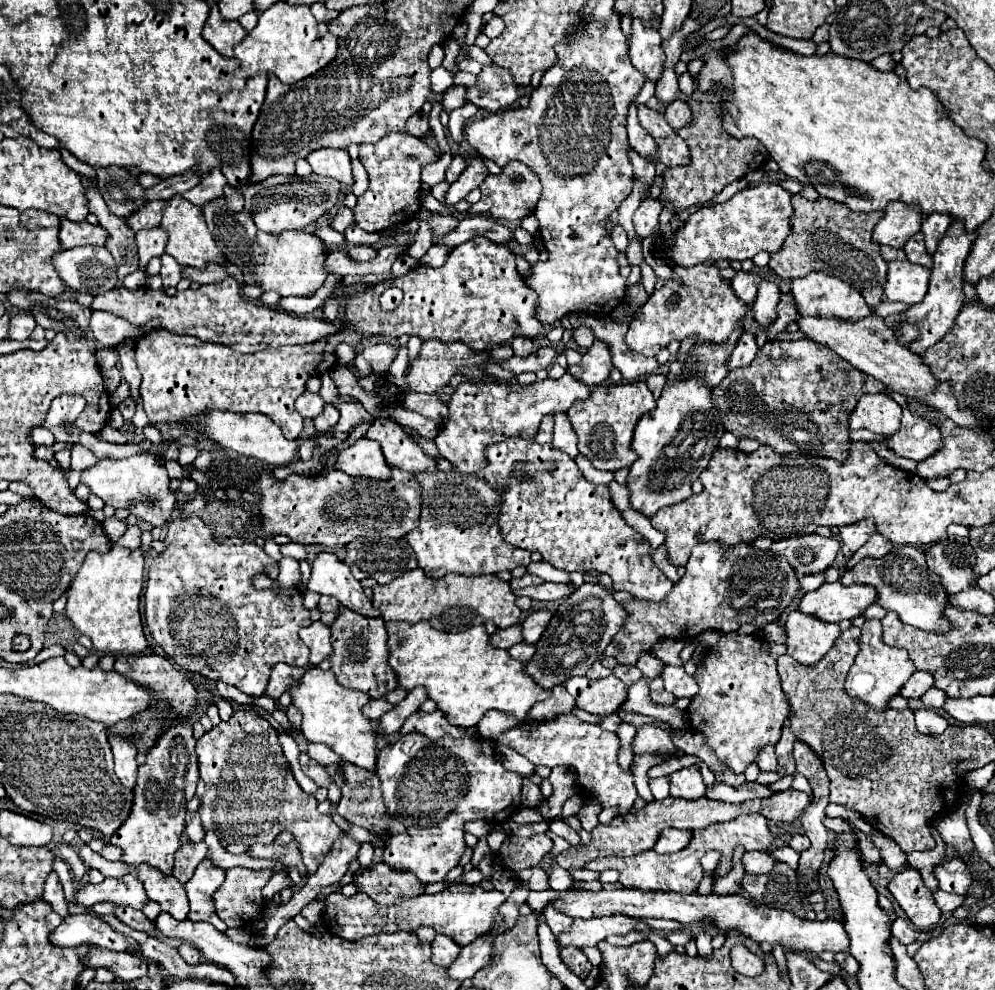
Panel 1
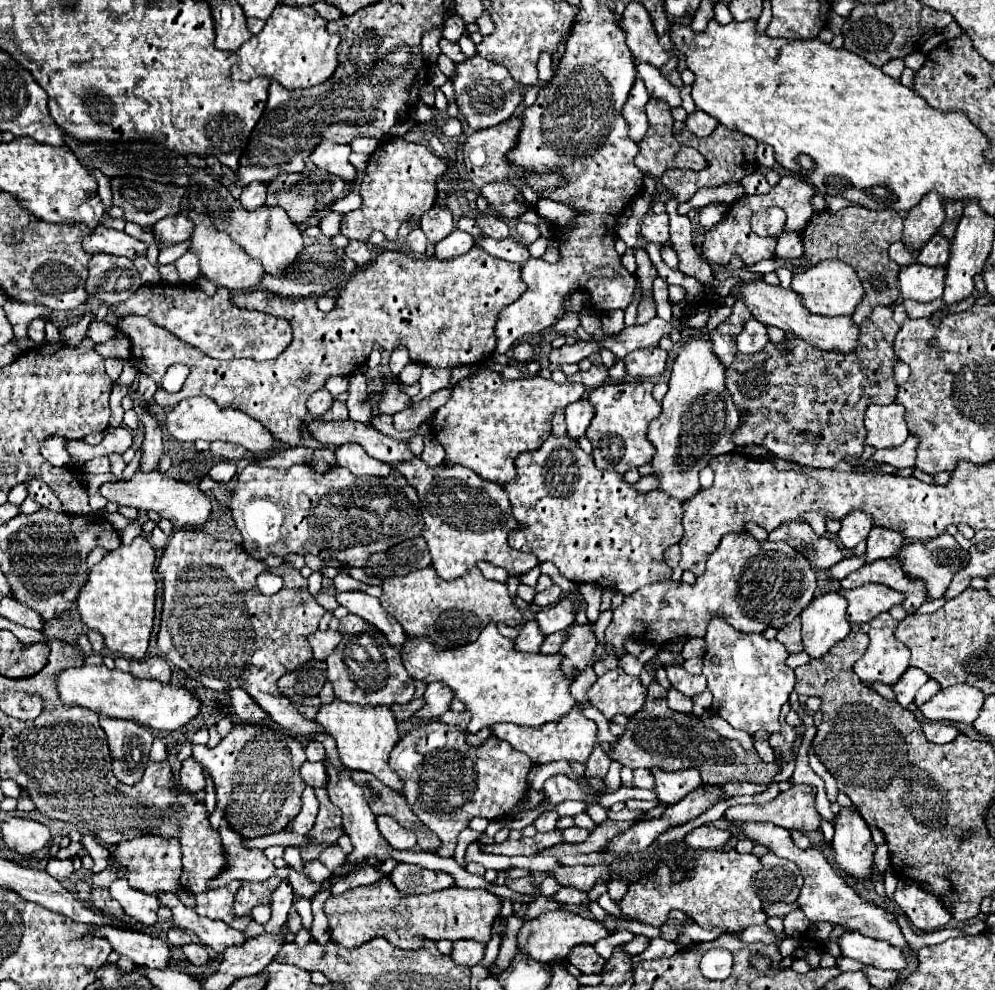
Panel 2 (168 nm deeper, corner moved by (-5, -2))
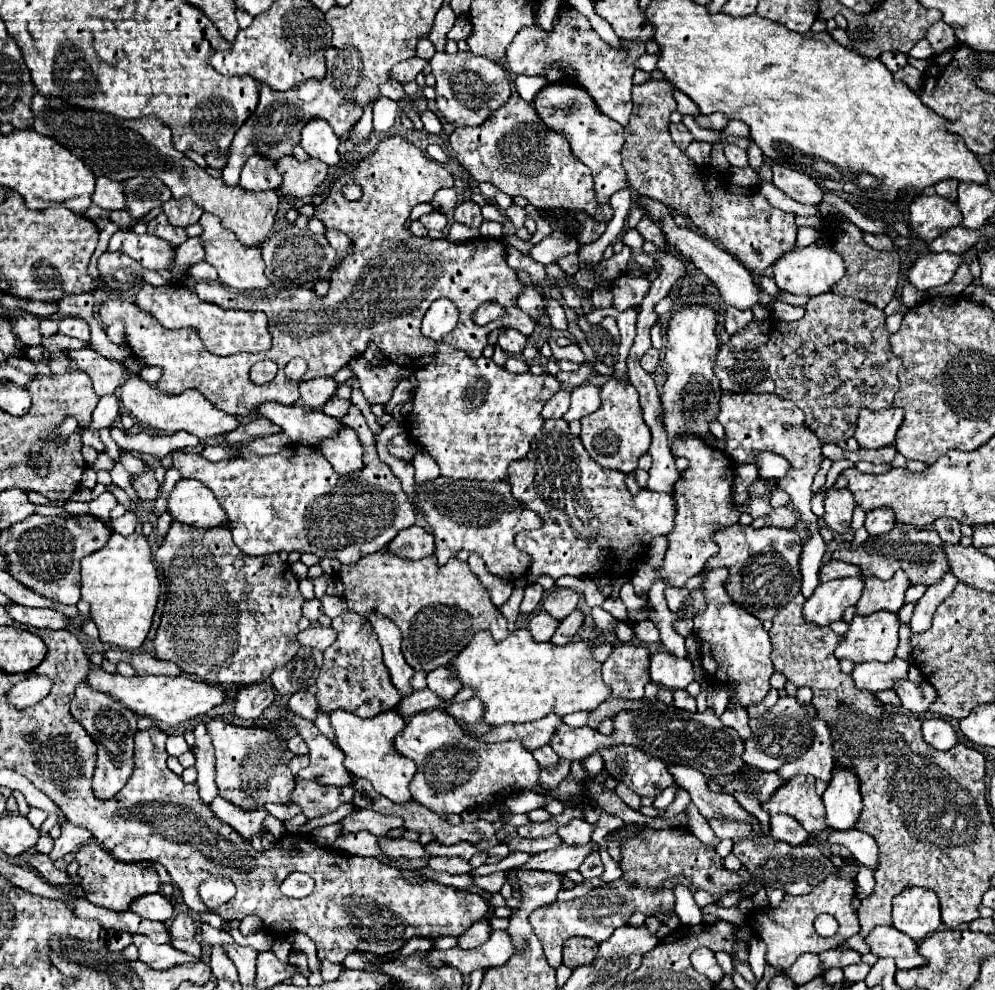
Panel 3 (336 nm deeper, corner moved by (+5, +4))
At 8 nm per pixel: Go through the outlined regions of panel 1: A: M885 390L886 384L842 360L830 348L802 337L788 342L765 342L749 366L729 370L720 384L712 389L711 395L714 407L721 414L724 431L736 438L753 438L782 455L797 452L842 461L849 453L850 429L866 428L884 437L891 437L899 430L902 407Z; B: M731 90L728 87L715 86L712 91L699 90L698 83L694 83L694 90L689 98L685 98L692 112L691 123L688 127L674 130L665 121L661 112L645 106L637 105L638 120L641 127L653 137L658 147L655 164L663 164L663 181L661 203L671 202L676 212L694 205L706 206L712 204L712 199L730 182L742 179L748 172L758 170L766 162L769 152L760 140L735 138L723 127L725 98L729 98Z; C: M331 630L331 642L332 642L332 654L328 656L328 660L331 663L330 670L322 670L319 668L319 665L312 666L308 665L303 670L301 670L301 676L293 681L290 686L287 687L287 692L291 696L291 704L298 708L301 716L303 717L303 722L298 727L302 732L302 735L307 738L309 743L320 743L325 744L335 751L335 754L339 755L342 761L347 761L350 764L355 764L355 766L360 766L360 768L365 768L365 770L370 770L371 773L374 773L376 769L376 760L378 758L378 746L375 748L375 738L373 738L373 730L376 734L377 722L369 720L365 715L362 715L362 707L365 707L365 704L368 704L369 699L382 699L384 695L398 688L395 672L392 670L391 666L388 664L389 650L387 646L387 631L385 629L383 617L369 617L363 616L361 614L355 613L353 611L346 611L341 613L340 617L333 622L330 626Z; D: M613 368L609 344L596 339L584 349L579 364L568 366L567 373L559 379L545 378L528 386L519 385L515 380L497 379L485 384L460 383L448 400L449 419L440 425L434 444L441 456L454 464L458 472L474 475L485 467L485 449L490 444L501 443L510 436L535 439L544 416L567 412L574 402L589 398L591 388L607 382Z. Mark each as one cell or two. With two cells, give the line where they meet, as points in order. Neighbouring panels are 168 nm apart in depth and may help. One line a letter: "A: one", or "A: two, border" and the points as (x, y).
A: two, border (884, 391), (865, 393), (856, 402), (848, 418), (848, 426), (850, 428)
B: two, border (676, 130), (676, 133), (687, 146), (689, 161), (684, 164), (663, 168)
C: two, border (330, 668), (333, 675), (344, 687), (363, 691), (371, 697)
D: two, border (567, 373), (582, 379), (590, 388)

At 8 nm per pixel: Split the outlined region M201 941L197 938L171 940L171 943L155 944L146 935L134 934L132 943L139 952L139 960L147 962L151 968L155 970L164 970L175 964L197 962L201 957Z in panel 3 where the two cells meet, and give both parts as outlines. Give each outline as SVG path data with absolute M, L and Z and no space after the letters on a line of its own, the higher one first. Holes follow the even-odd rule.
M134 934L131 944L136 946L139 952L139 960L147 962L155 970L164 970L175 964L197 962L197 958L176 950L171 943L155 944L146 935Z
M197 938L171 940L173 948L180 950L180 952L184 952L185 954L191 954L191 956L194 956L197 960L201 957L200 943L201 941Z

